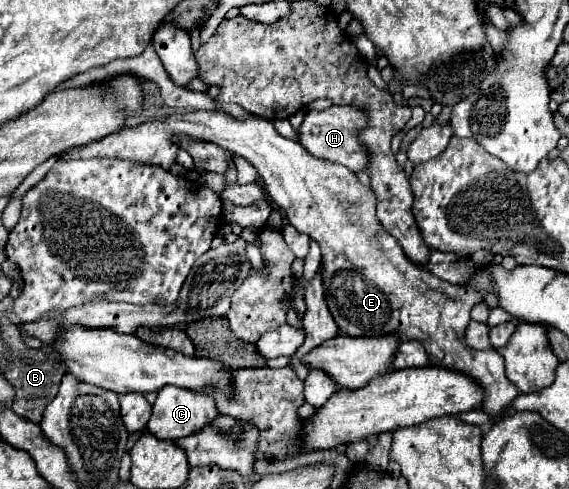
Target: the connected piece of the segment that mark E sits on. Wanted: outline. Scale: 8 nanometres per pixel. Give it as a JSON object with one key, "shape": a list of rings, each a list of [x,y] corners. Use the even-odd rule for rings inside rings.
{"shape":[[[203,109],[185,115],[177,113],[133,129],[125,127],[85,147],[75,147],[67,151],[61,161],[119,157],[169,169],[179,151],[171,137],[181,133],[211,141],[225,151],[247,159],[257,169],[265,193],[279,209],[285,211],[289,223],[319,243],[323,253],[321,263],[327,305],[337,327],[341,327],[345,335],[383,337],[395,333],[401,341],[429,335],[429,349],[425,351],[435,367],[459,371],[479,383],[483,389],[481,411],[487,411],[487,415],[497,421],[507,409],[511,409],[511,399],[519,397],[519,391],[505,377],[501,355],[497,351],[469,349],[463,339],[463,331],[471,321],[469,313],[483,301],[483,295],[437,279],[427,269],[411,263],[403,255],[399,243],[395,243],[375,217],[375,197],[371,195],[371,189],[365,187],[347,167],[311,157],[297,141],[281,137],[269,119],[249,117],[239,121],[227,113]],[[447,323],[457,323],[457,333],[439,333]]]}

